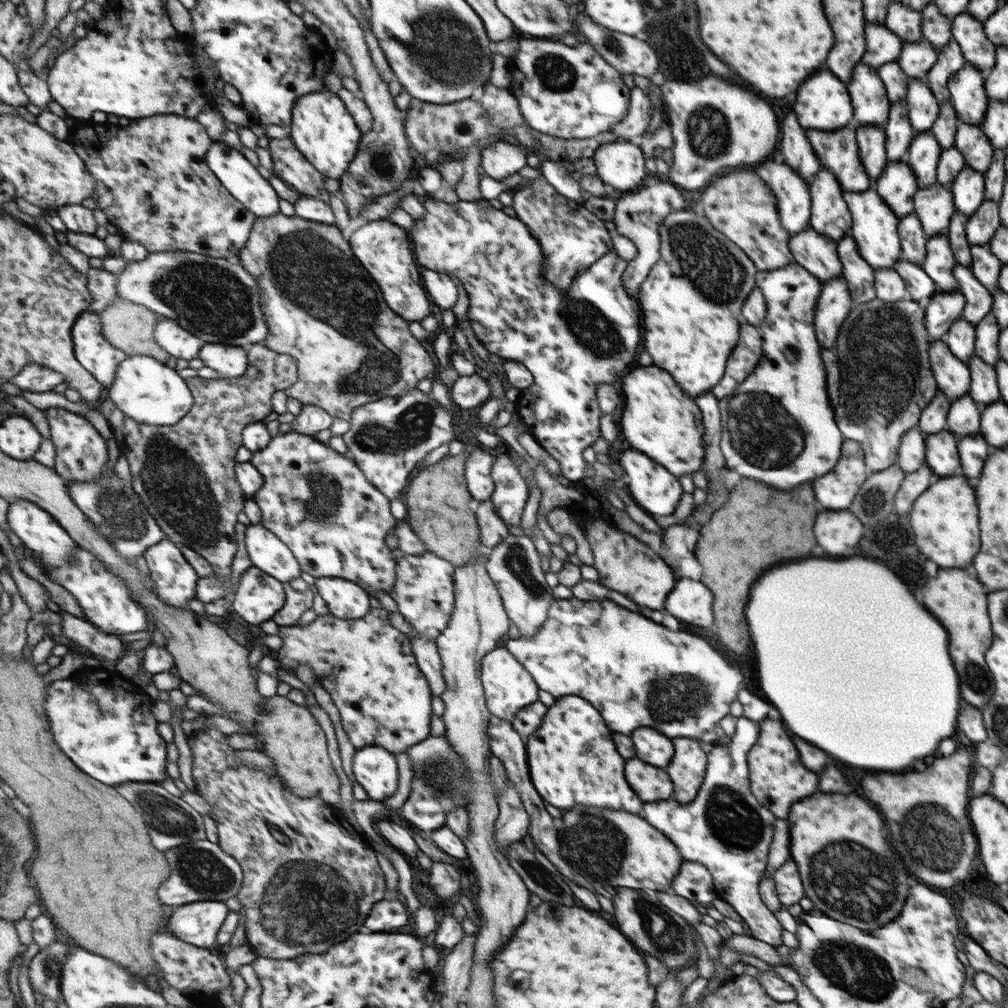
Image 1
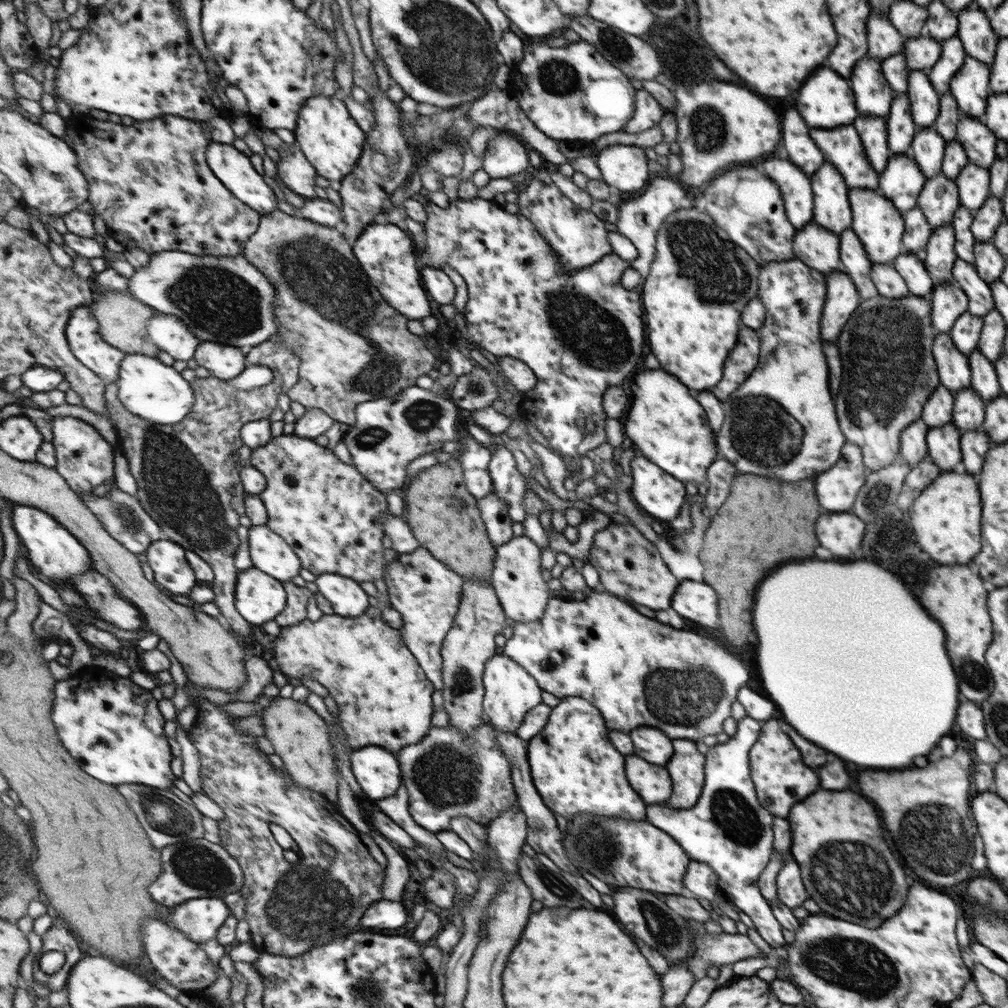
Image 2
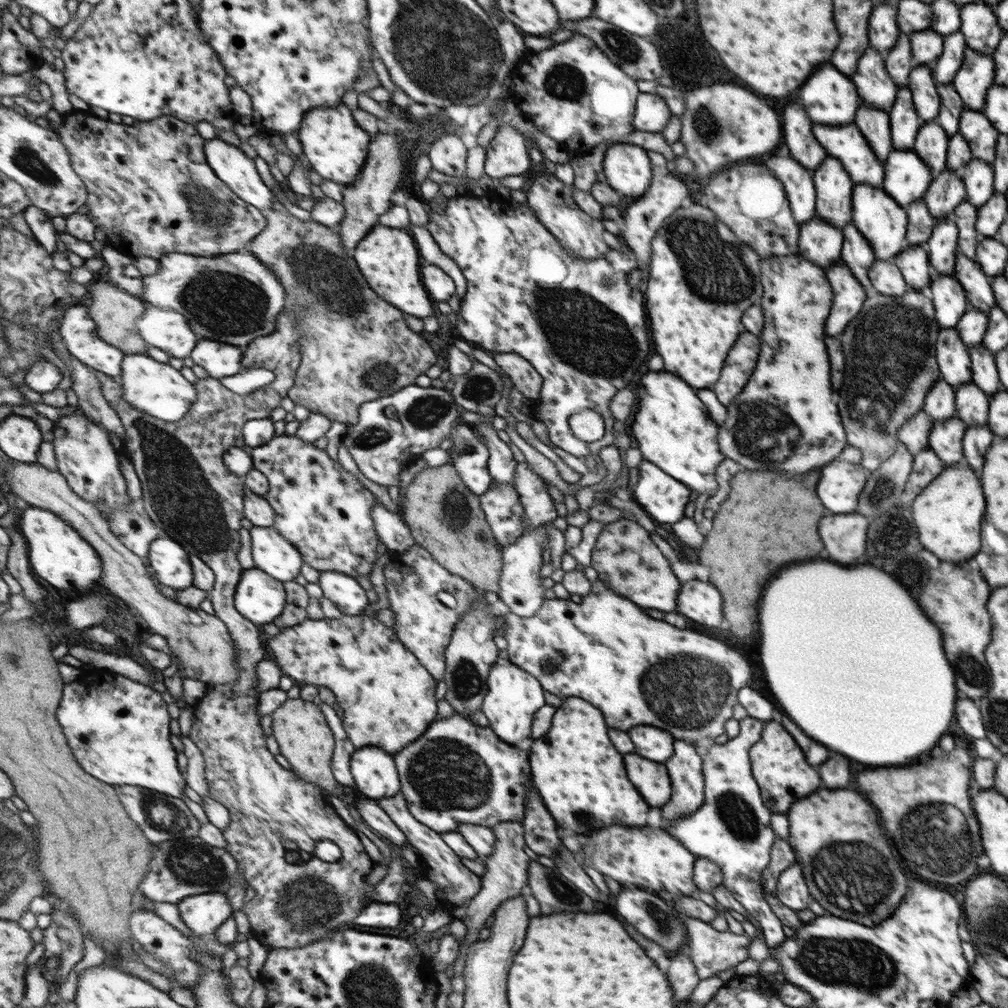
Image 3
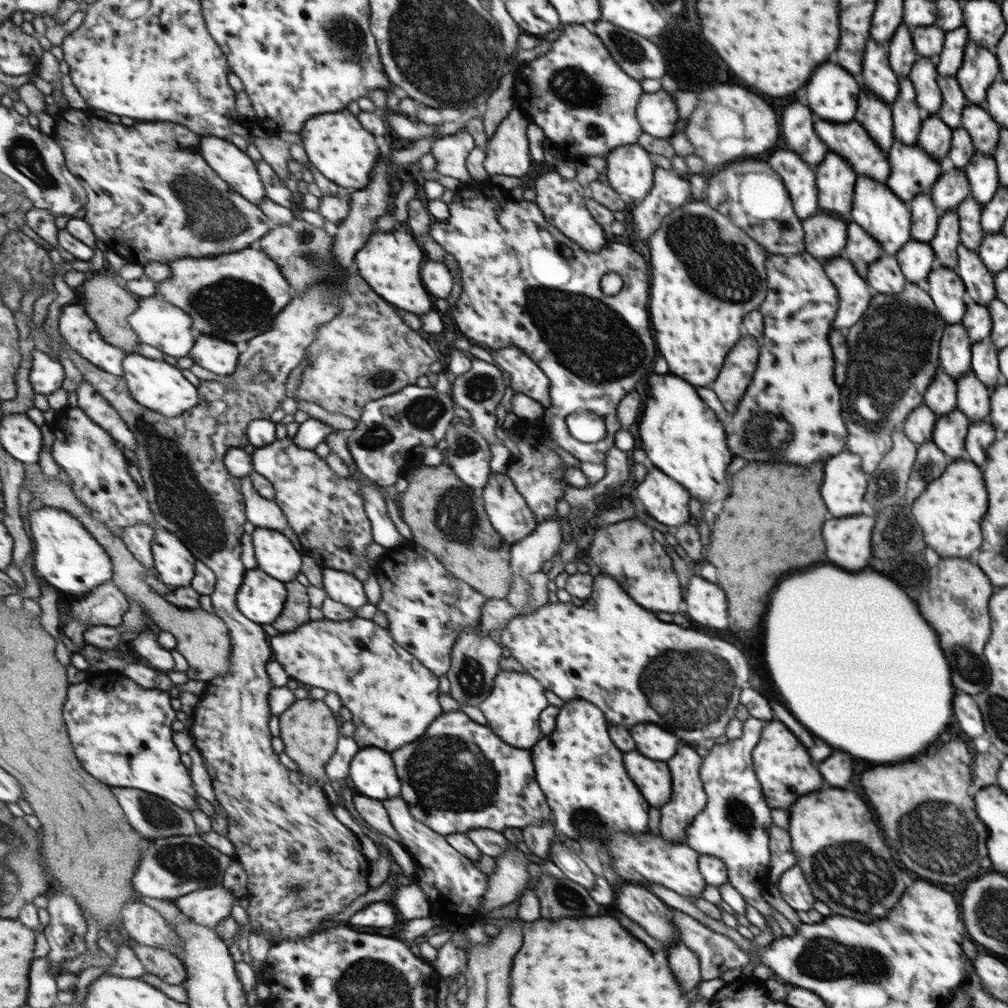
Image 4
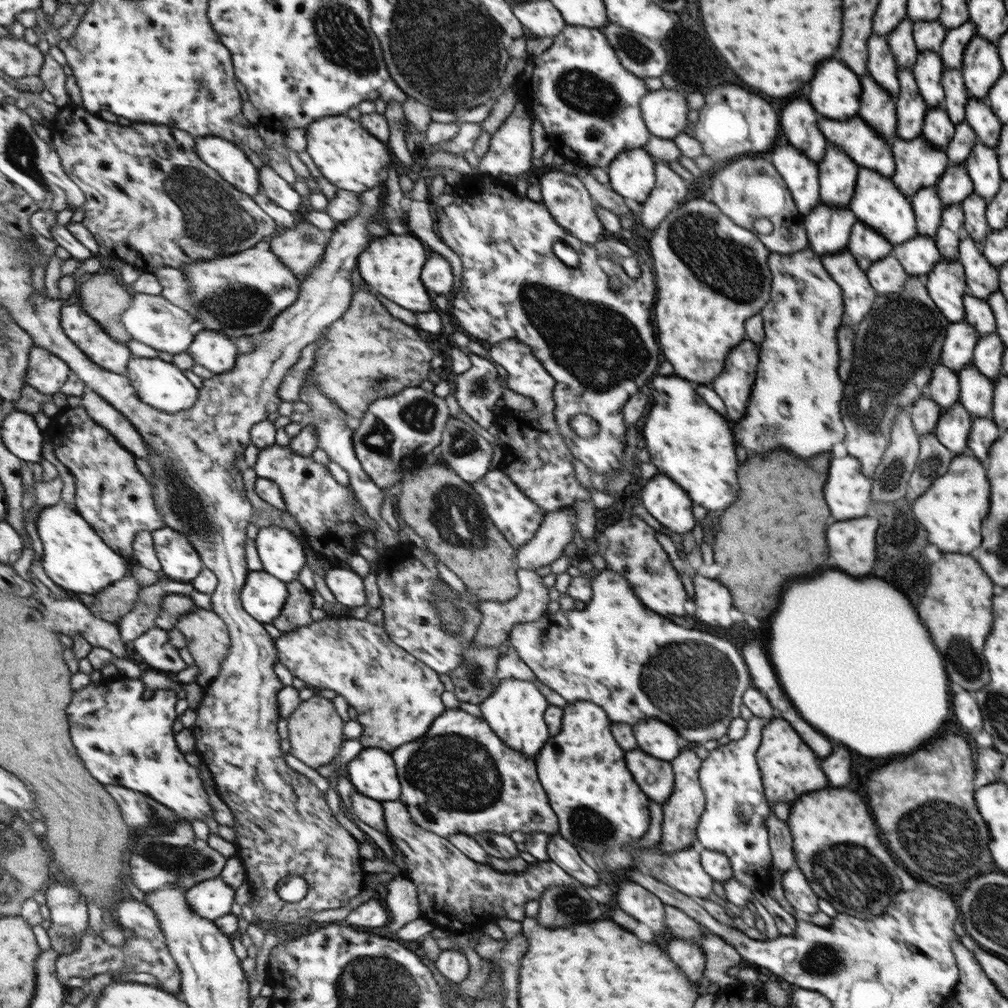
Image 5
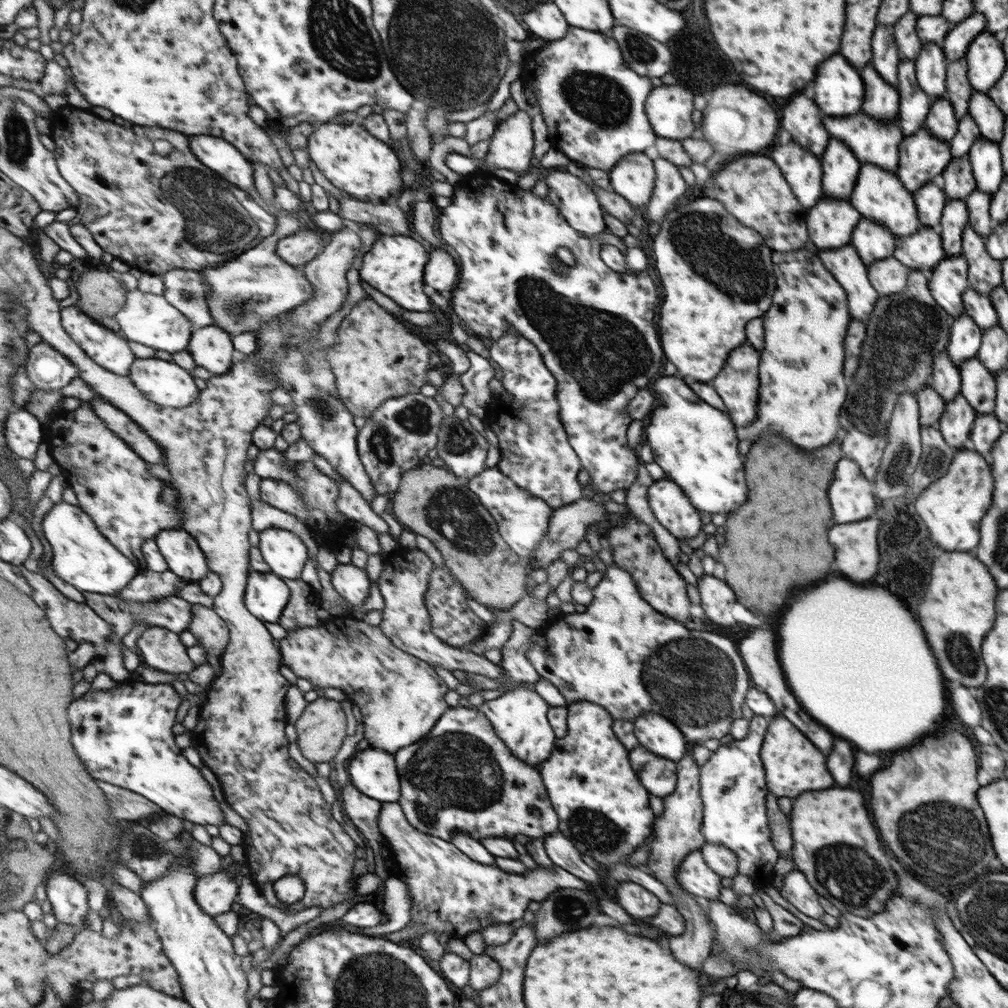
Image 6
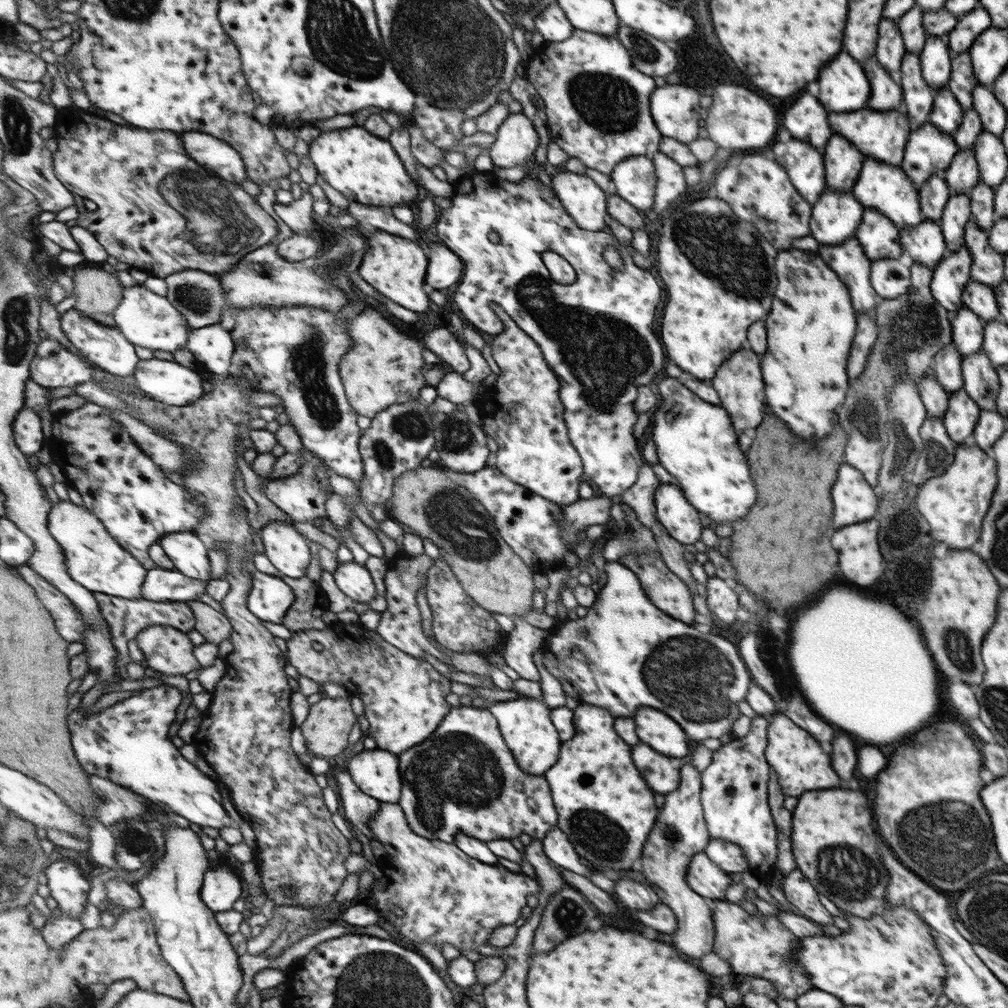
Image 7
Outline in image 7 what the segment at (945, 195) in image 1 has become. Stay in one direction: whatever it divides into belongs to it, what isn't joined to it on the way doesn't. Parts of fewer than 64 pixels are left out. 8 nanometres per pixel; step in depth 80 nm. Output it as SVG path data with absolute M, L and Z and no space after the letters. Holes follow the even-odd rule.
M971 148L959 151L951 159L950 166L941 172L950 193L966 193L975 186L979 178L977 161Z

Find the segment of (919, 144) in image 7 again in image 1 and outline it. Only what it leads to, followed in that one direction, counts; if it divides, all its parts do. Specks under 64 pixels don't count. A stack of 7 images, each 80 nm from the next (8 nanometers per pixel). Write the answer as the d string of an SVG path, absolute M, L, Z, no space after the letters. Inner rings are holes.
M887 162L885 170L874 182L874 188L898 218L913 210L913 195L918 189L918 182L907 163Z

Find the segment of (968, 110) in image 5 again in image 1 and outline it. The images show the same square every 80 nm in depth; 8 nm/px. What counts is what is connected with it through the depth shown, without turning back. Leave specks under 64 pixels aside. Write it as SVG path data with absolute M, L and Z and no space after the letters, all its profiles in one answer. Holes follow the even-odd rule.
M956 123L952 144L963 157L965 166L984 173L992 161L994 148L979 126L969 123Z

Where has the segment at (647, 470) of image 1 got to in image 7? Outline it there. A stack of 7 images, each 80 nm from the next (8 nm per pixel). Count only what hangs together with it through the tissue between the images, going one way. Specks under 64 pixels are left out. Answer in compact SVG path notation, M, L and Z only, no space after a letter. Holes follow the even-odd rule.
M674 482L660 483L654 490L656 519L663 526L669 537L681 545L693 544L699 540L701 524L697 511L685 500L685 494Z

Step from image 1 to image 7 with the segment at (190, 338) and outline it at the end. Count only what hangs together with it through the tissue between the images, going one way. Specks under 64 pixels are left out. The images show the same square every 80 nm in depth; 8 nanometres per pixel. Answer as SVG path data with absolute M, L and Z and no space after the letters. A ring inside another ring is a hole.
M139 285L126 288L122 303L114 313L117 328L135 346L149 348L151 350L164 350L165 352L177 352L185 349L190 339L190 326L187 318L169 299L159 296Z

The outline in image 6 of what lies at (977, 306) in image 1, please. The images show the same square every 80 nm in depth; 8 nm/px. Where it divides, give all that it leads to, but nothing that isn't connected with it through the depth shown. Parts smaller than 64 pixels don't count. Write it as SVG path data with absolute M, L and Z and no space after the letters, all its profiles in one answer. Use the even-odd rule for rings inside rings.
M965 225L960 255L967 262L968 288L987 295L1001 285L1002 272L1000 262L987 256L984 241L985 238L973 231L971 225Z

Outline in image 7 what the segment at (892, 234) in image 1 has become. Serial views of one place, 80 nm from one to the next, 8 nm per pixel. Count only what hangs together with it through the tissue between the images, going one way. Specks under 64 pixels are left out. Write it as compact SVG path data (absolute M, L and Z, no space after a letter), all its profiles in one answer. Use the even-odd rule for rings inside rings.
M867 157L862 163L861 174L857 175L850 190L864 206L864 210L875 209L891 220L898 230L915 226L923 220L917 196L917 186L908 179L901 166L884 163Z

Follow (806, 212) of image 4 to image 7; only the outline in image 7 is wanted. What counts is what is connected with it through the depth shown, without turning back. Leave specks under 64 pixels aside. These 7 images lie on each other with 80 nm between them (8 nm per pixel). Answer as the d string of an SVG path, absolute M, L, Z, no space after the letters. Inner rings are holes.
M807 140L777 142L771 148L771 156L787 173L793 188L811 205L825 188L821 154Z

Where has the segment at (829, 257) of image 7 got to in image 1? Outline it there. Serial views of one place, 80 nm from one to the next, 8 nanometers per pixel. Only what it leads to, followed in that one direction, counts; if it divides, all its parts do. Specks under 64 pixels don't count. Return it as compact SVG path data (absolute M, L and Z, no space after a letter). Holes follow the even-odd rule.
M843 276L827 280L821 286L813 314L815 336L820 348L831 349L837 342L838 331L853 309L853 302Z

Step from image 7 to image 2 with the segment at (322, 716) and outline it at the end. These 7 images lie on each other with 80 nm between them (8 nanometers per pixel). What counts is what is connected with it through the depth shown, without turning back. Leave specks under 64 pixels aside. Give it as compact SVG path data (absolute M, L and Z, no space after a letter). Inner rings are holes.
M275 697L269 707L257 714L263 717L266 738L271 742L275 754L279 756L285 767L283 772L291 774L291 780L301 788L310 788L320 792L325 799L337 803L340 801L337 788L340 778L335 770L333 744L327 720L311 705L289 698Z

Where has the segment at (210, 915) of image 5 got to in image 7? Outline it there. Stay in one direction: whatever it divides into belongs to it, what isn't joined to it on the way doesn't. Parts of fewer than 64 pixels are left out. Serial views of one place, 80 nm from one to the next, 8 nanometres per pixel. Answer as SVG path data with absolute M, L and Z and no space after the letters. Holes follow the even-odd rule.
M220 861L217 870L207 872L203 882L202 897L207 906L216 913L233 910L233 904L243 896L243 880L239 874Z

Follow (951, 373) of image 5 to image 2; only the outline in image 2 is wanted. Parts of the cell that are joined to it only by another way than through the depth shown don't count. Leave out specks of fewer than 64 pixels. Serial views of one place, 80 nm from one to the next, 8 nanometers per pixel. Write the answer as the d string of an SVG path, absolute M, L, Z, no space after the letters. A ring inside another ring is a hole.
M938 384L922 406L922 421L928 428L943 427L953 419L954 394Z

